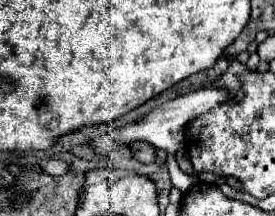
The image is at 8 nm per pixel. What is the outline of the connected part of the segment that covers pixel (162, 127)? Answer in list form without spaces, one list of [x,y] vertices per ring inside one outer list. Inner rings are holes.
[[[212,85],[206,87],[206,89],[190,91],[190,93],[186,93],[186,95],[180,95],[180,97],[176,97],[176,99],[172,99],[172,101],[168,101],[168,103],[156,107],[156,109],[150,111],[144,119],[140,119],[140,121],[136,121],[136,123],[130,123],[130,125],[122,127],[122,129],[116,133],[116,137],[118,137],[120,141],[124,141],[124,143],[146,141],[146,143],[150,143],[150,145],[154,145],[154,147],[158,147],[158,149],[166,149],[168,153],[166,163],[172,184],[183,193],[186,193],[186,191],[188,191],[192,185],[198,183],[199,180],[198,178],[192,177],[181,171],[175,158],[176,151],[184,145],[184,127],[186,127],[188,121],[196,119],[198,115],[208,113],[210,109],[218,107],[220,103],[224,103],[228,97],[230,97],[230,93],[228,93],[226,89],[212,87]]]

